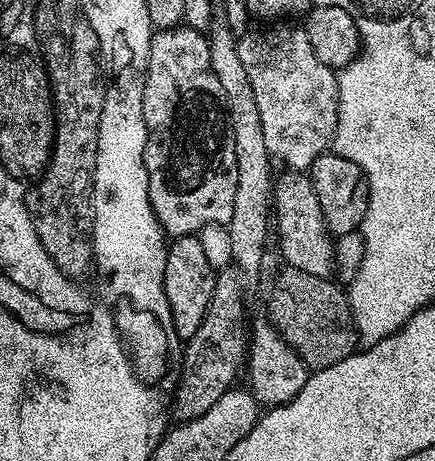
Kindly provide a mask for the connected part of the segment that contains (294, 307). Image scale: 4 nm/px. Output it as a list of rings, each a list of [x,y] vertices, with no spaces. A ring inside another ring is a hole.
[[[289,266],[282,270],[271,287],[265,314],[284,341],[311,369],[337,365],[337,361],[355,354],[360,337],[355,329],[348,292],[334,278],[313,277],[313,273],[301,273],[301,269]]]

